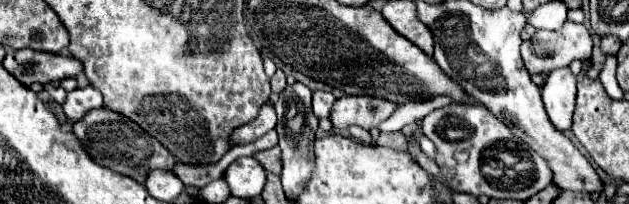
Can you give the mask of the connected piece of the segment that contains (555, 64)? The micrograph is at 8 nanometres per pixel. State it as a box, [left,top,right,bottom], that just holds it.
[521,20,591,74]

